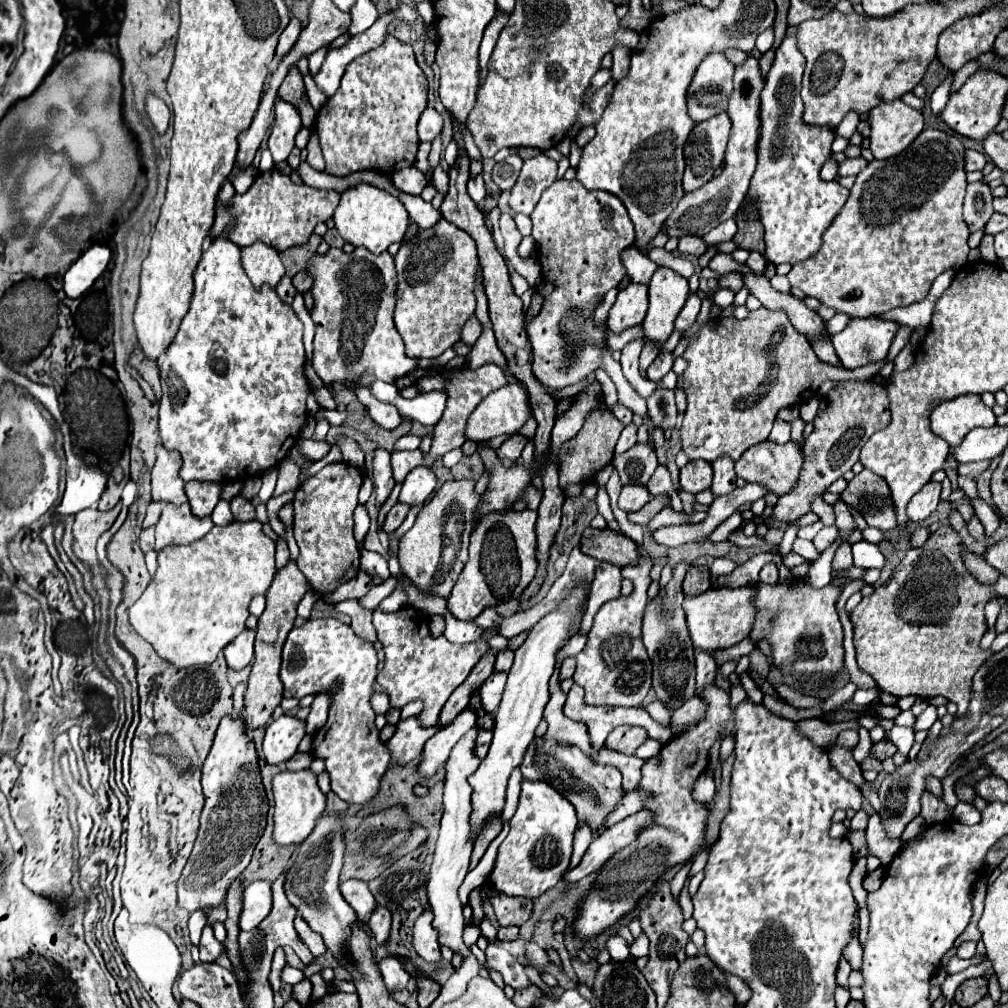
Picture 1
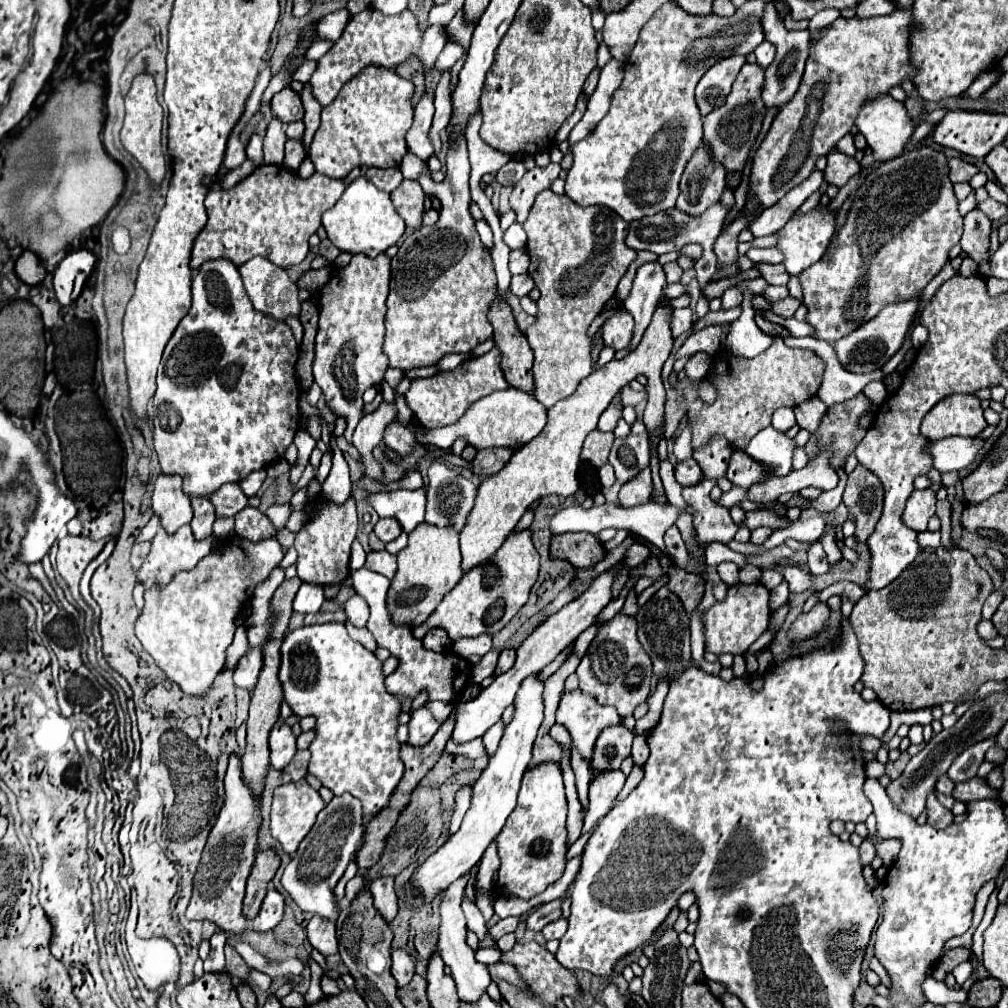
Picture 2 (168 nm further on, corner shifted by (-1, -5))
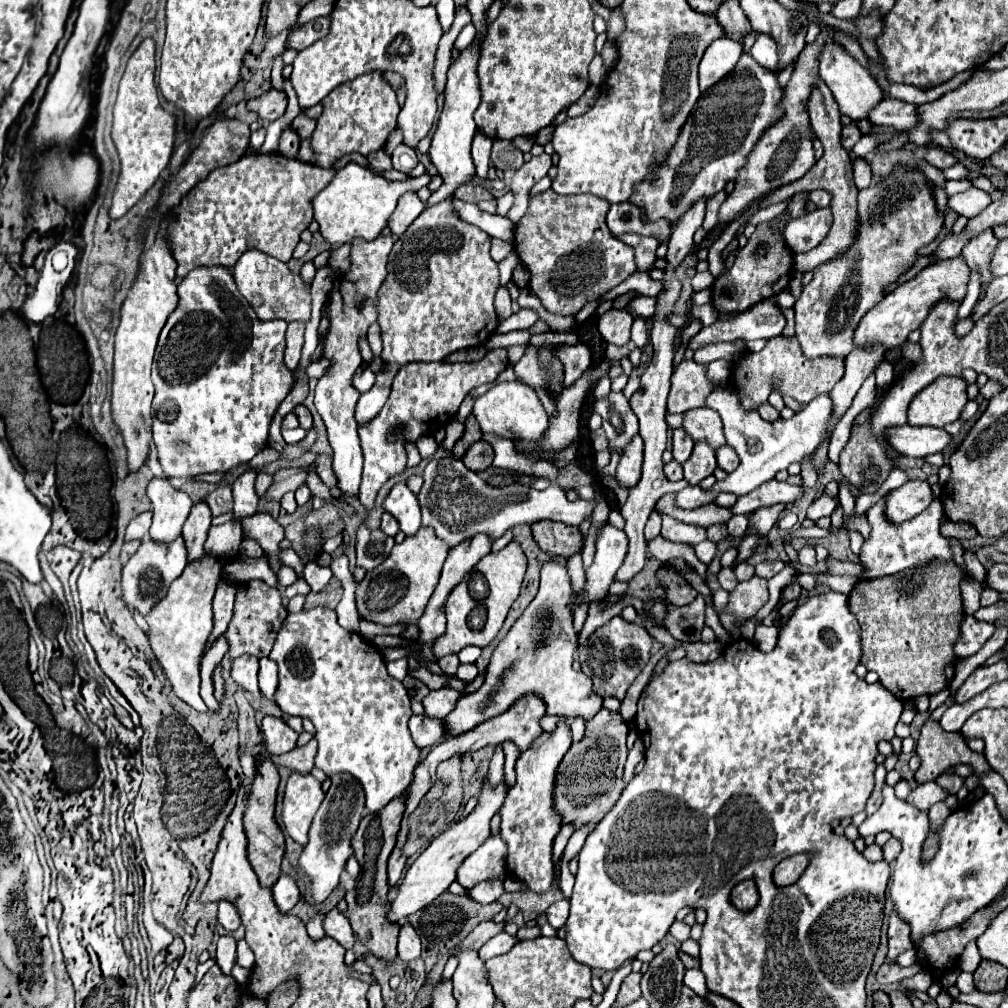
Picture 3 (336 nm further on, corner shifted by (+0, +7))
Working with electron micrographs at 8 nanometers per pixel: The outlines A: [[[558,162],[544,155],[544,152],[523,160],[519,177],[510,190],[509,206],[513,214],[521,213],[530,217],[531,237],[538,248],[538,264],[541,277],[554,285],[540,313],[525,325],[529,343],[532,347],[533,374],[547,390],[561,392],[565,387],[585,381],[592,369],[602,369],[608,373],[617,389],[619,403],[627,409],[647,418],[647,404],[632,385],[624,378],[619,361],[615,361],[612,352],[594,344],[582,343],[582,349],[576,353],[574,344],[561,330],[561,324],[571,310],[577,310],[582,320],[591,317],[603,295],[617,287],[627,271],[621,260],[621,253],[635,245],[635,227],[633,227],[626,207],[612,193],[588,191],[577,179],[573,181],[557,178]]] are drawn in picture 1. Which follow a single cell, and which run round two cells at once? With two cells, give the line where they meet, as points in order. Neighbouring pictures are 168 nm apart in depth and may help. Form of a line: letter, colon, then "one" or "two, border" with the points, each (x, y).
A: two, border (557, 180), (542, 192), (529, 216)

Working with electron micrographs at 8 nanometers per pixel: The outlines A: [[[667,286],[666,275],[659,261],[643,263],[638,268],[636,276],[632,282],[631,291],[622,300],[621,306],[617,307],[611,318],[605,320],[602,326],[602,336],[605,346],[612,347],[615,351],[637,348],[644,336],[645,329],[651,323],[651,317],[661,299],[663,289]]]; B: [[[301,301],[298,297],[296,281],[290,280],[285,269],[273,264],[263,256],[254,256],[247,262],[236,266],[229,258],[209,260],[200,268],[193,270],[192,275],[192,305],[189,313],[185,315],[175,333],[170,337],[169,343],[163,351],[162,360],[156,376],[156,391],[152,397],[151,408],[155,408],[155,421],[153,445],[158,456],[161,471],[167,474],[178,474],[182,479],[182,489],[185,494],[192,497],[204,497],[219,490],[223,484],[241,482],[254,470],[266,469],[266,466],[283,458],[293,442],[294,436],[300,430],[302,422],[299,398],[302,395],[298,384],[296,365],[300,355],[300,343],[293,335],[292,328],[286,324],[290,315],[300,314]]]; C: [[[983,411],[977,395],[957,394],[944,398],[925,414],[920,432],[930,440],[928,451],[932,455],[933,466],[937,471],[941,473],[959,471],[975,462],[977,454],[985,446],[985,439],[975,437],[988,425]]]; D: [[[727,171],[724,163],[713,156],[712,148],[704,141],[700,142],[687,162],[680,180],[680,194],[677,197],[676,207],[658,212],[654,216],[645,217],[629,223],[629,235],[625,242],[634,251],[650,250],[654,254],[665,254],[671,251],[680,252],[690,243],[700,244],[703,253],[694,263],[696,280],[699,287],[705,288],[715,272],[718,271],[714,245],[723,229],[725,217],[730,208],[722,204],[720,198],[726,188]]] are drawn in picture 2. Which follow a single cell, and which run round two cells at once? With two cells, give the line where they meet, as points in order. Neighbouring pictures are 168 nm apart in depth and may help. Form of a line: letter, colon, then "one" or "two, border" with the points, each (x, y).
A: two, border (621, 306), (633, 319), (633, 330), (628, 342), (628, 348)
B: two, border (238, 266), (242, 284), (252, 305), (259, 311), (285, 321)
C: two, border (974, 437), (949, 435), (930, 441)
D: two, border (719, 199), (697, 214), (690, 214), (675, 207)

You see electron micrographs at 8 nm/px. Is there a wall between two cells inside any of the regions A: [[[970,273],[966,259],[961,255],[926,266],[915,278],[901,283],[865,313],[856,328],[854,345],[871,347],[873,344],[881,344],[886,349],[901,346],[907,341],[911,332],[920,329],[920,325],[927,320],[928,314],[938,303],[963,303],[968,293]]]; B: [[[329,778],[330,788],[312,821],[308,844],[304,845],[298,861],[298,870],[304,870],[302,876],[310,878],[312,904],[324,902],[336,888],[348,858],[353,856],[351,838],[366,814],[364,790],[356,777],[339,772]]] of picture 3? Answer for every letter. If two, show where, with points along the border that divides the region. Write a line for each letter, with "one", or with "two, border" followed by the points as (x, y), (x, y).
A: one
B: one

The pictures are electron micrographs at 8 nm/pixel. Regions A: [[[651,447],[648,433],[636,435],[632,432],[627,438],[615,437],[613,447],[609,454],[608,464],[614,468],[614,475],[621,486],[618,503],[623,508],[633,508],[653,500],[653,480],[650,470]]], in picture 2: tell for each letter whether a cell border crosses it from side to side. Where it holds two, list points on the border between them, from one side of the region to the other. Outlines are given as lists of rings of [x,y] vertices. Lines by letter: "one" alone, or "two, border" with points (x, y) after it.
A: two, border (649, 467), (645, 467), (633, 479), (623, 484)

